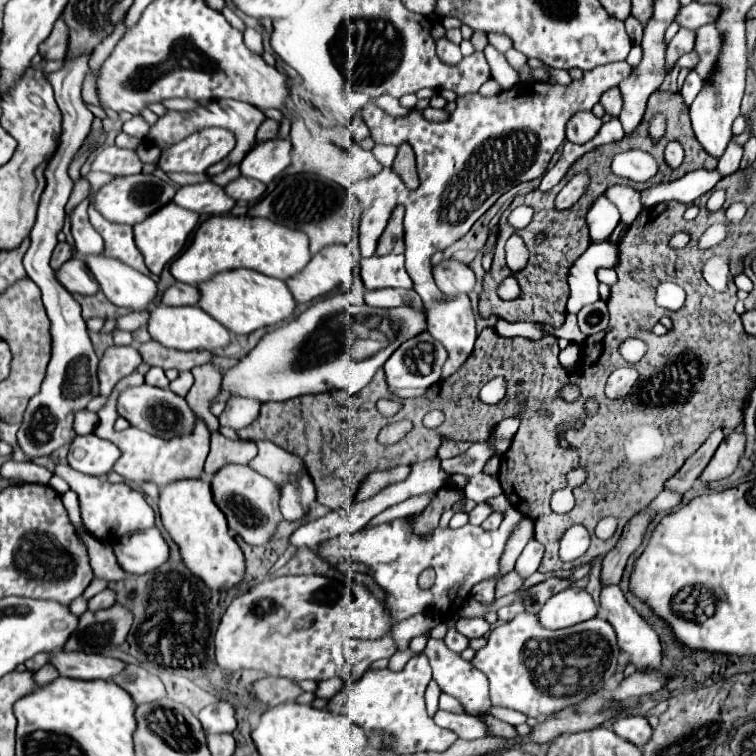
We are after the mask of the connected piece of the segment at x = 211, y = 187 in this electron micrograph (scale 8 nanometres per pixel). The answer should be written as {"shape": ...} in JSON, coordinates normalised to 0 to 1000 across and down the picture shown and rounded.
{"shape":[[[279,238],[239,246],[229,267],[261,283],[300,283],[311,272],[311,265],[306,265],[295,249]]]}

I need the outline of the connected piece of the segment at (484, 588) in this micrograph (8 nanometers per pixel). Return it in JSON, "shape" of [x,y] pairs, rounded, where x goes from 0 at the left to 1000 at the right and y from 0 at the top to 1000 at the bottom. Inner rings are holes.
{"shape":[[[649,765],[649,767],[644,767],[644,770],[636,770],[636,772],[631,772],[631,775],[623,780],[623,788],[626,788],[631,796],[636,796],[636,799],[649,799],[649,796],[655,794],[655,786],[652,786],[655,772],[657,772],[655,765]]]}

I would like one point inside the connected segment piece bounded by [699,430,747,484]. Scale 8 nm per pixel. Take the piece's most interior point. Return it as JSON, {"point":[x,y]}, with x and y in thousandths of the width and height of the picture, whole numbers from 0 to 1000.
{"point":[962,604]}

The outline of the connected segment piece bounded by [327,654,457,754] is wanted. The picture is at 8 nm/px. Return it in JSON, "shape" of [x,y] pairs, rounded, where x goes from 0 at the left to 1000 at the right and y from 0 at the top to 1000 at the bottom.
{"shape":[[[562,865],[549,868],[536,878],[533,886],[517,892],[517,899],[488,899],[488,889],[459,910],[462,929],[454,929],[454,913],[433,929],[433,939],[456,944],[464,955],[483,966],[507,966],[512,971],[512,995],[517,997],[546,997],[560,992],[586,995],[602,981],[597,966],[581,963],[562,939],[562,910],[570,902],[570,881]]]}

